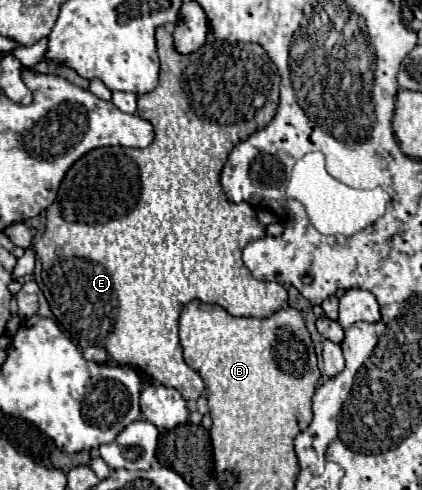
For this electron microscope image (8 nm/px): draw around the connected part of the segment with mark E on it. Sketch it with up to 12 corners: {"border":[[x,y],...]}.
{"border":[[157,29],[145,149],[75,161],[33,251],[57,323],[187,401],[193,299],[269,317],[283,285],[219,183],[273,119],[255,43]]}

